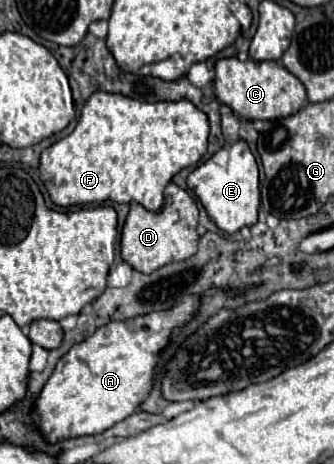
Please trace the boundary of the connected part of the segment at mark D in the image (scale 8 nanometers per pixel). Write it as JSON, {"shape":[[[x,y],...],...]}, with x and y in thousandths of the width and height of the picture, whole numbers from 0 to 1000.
{"shape":[[[506,394],[494,403],[488,450],[476,450],[464,459],[398,438],[392,455],[374,472],[368,498],[362,498],[368,563],[422,588],[458,588],[464,580],[476,580],[500,567],[566,558],[578,545],[590,545],[590,519],[596,519],[590,463],[596,463],[596,455],[590,455],[584,433],[524,394]]]}

